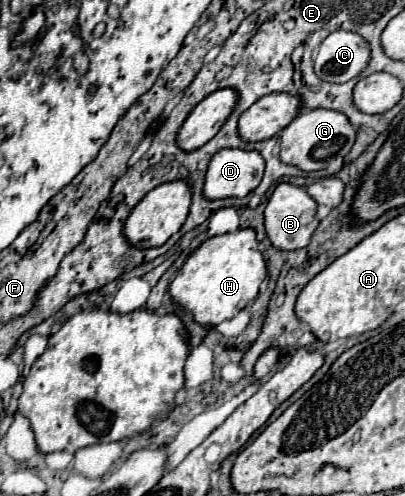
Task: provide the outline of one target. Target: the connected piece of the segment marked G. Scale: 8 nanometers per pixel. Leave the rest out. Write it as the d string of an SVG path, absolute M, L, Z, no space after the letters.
M316 108L308 112L300 112L280 134L280 160L284 164L298 166L304 172L310 170L324 170L330 166L334 158L344 158L352 144L356 142L356 130L352 128L352 122L336 110Z

